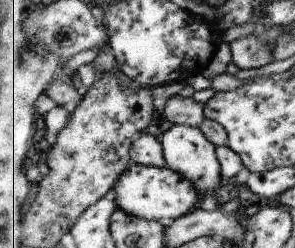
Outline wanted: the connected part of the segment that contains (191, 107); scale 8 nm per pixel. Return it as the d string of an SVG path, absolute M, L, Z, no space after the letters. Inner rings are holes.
M174 95L166 101L164 117L173 125L184 124L187 126L200 127L207 118L204 105L195 102L192 97Z

